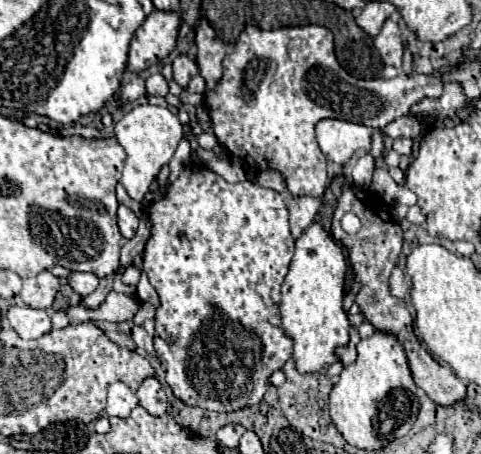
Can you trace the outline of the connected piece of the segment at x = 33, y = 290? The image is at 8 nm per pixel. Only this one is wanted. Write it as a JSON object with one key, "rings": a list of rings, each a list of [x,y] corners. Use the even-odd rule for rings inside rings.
{"rings":[[[42,271],[36,277],[24,279],[24,285],[22,285],[22,291],[20,291],[20,299],[28,307],[48,309],[52,305],[52,301],[54,301],[58,285],[60,285],[58,277],[54,277],[48,271]]]}

